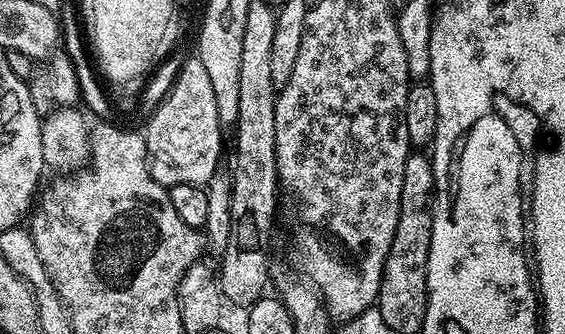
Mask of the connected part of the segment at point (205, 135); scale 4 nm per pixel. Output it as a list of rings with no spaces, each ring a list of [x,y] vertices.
[[[192,61],[192,64],[185,65],[184,73],[175,70],[170,82],[168,93],[147,118],[148,126],[143,126],[142,129],[148,152],[148,170],[152,178],[165,187],[178,183],[207,186],[208,180],[221,168],[220,132],[222,132],[222,126],[218,119],[218,103],[214,100],[214,87],[210,83],[206,67],[200,65],[199,61]]]

